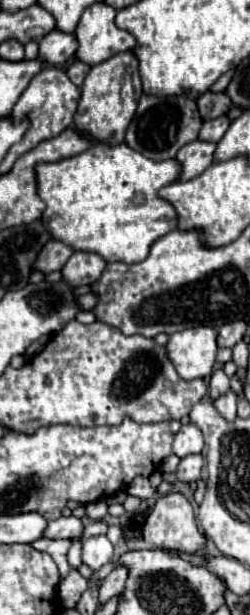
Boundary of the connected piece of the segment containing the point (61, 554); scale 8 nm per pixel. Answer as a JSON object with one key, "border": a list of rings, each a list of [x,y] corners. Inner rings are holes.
{"border":[[[44,537],[30,543],[30,547],[34,547],[36,551],[48,553],[48,555],[56,561],[56,565],[58,565],[58,569],[60,569],[60,579],[64,579],[64,577],[70,573],[70,565],[68,565],[68,561],[66,561],[66,553],[68,553],[70,545],[72,545],[72,541],[68,541],[68,539],[56,541],[56,539],[44,539]]]}

